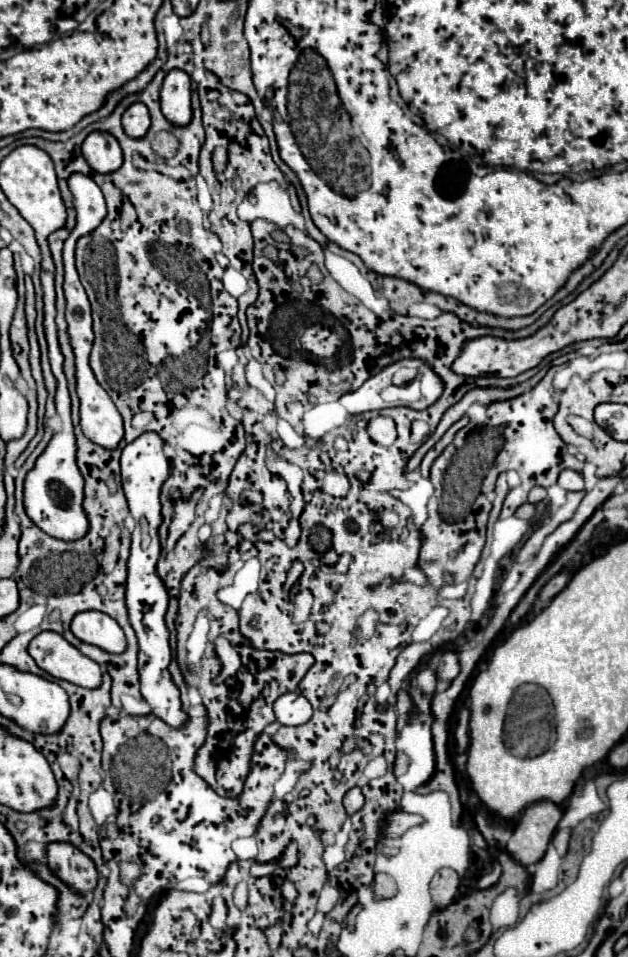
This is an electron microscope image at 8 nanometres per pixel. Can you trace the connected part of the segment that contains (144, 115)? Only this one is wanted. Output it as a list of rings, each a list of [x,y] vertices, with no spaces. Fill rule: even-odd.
[[[143,102],[131,104],[125,114],[123,114],[123,128],[127,136],[131,138],[141,138],[149,130],[149,110]]]

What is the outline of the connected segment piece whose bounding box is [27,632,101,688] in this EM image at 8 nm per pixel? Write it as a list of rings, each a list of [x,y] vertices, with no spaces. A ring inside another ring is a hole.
[[[41,632],[29,642],[29,654],[37,666],[53,678],[67,680],[81,688],[97,688],[101,684],[101,668],[83,656],[57,632]]]

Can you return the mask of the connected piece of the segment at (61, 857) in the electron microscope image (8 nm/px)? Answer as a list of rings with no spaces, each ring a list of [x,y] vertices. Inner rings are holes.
[[[49,842],[47,844],[49,868],[79,894],[87,894],[95,888],[99,872],[93,860],[69,842]]]

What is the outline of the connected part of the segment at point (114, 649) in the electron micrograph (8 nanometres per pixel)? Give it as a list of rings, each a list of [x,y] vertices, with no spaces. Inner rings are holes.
[[[87,610],[87,612],[75,614],[71,620],[71,632],[81,642],[99,646],[101,650],[111,654],[121,654],[127,648],[123,630],[111,616],[103,612]]]

